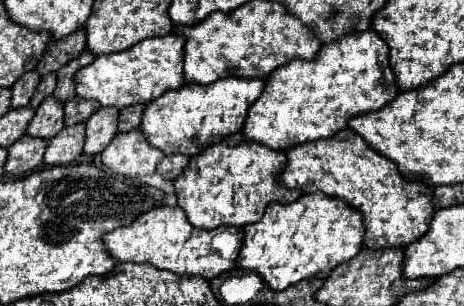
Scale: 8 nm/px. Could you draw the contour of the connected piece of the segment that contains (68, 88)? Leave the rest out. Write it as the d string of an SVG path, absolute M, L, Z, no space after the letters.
M83 51L81 57L77 57L75 61L67 63L63 69L59 69L59 71L57 71L57 87L55 87L55 91L53 91L53 97L59 99L59 101L63 101L63 103L65 103L65 101L71 101L71 97L75 97L75 73L77 73L81 67L89 65L93 59L95 59L93 53Z

